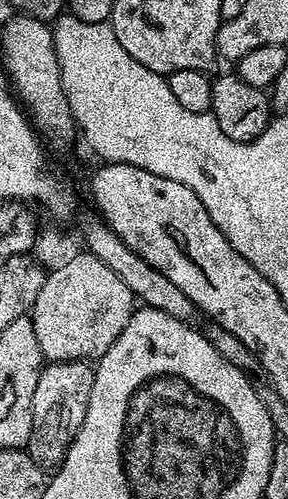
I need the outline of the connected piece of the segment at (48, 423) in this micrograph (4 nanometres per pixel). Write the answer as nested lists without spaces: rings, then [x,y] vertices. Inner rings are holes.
[[[55,360],[42,367],[39,374],[39,386],[35,386],[35,398],[31,402],[31,438],[27,445],[30,458],[40,468],[56,470],[65,461],[65,455],[79,426],[83,426],[83,418],[87,418],[87,406],[91,398],[94,371],[94,365],[83,360]]]

